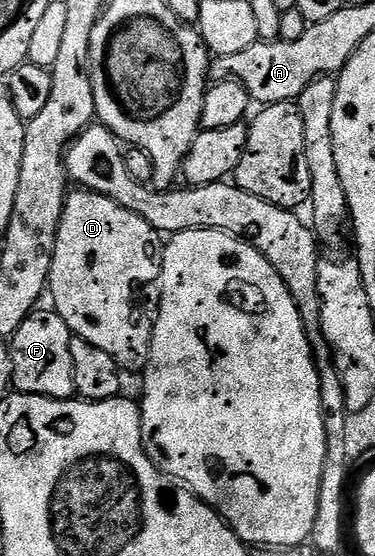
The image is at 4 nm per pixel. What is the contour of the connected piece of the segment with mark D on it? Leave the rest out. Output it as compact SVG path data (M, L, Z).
M76 188L69 193L64 211L62 212L62 224L58 228L58 240L54 244L54 264L50 268L50 276L48 277L48 290L50 298L52 294L51 305L56 313L62 316L62 320L66 320L66 324L71 328L73 335L82 340L87 340L90 344L94 344L94 348L102 348L102 352L107 352L109 356L114 356L114 360L120 365L121 371L136 370L143 371L148 365L148 357L150 356L150 348L152 347L152 322L146 320L140 315L140 310L136 307L136 293L143 286L148 286L157 281L160 277L160 263L162 261L162 235L159 230L155 230L150 224L146 224L146 220L142 220L142 216L134 216L134 212L130 212L126 208L122 208L122 204L114 204L114 200L110 200L101 194L95 194L92 190Z

